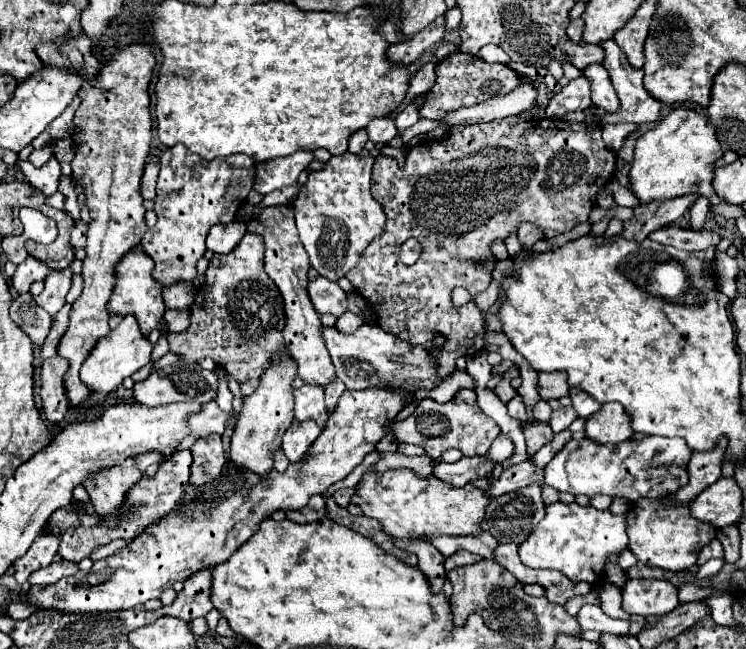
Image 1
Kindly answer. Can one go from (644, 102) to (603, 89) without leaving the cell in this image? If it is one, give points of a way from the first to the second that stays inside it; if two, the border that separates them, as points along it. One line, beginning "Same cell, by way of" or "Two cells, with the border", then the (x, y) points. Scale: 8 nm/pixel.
Two cells, with the border (601, 112), (613, 113), (618, 111), (618, 107), (620, 107), (617, 91), (611, 82), (609, 72), (607, 72), (602, 63)

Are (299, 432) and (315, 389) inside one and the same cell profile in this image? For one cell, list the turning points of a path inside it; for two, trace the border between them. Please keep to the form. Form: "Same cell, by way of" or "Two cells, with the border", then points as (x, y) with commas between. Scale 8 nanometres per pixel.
Two cells, with the border (294, 419), (297, 419), (299, 422), (302, 422), (306, 419), (312, 418), (319, 426), (323, 427)

